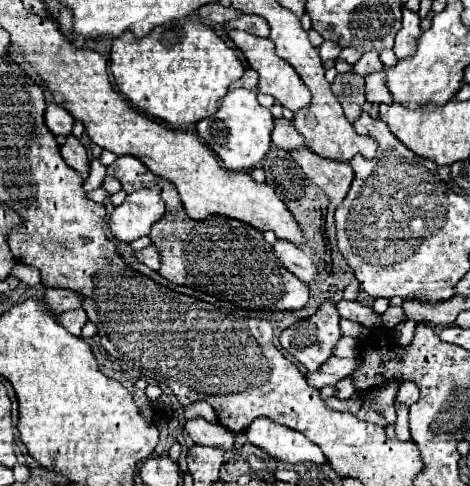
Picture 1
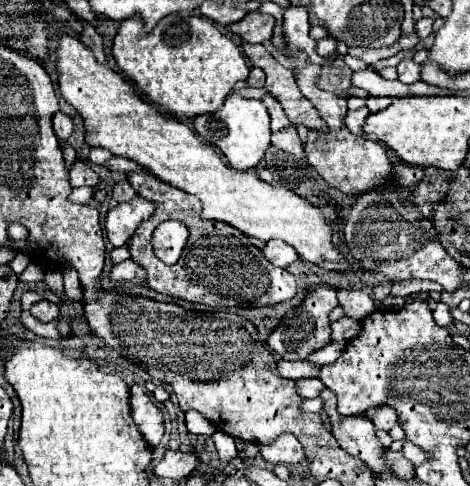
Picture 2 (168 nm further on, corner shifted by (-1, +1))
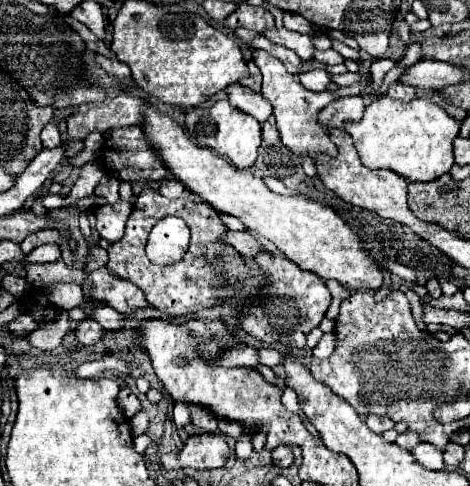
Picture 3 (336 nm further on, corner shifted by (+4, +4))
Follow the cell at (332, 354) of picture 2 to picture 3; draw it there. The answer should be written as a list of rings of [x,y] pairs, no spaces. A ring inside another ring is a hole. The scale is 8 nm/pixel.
[[[259,348],[259,354],[261,354],[261,362],[271,368],[281,364],[281,360],[287,356],[287,352],[277,350],[277,348]]]

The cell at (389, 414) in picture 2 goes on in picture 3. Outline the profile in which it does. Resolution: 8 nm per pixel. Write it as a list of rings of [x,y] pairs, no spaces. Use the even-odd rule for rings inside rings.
[[[367,416],[367,426],[369,426],[373,432],[381,434],[381,432],[393,428],[395,422],[393,422],[391,418],[387,418],[387,416]]]

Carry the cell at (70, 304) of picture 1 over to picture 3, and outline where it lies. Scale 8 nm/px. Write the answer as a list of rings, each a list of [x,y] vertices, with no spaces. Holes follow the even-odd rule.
[[[23,312],[21,316],[17,316],[13,322],[7,324],[7,330],[11,330],[13,334],[31,334],[35,328],[39,326],[39,322],[35,318],[31,318],[31,314]]]

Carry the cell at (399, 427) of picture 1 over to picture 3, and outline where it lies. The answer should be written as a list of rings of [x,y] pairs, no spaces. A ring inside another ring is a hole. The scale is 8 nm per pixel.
[[[419,442],[411,454],[417,458],[417,462],[421,462],[421,466],[429,468],[429,470],[441,470],[443,468],[443,452],[437,450],[435,446],[427,444],[427,442]]]

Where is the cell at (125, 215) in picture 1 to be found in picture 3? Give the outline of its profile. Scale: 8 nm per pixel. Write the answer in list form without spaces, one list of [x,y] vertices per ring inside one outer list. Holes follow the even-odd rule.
[[[117,202],[117,204],[103,204],[95,210],[97,218],[97,230],[101,238],[105,238],[109,244],[119,242],[125,234],[125,224],[129,220],[133,206],[129,202]]]

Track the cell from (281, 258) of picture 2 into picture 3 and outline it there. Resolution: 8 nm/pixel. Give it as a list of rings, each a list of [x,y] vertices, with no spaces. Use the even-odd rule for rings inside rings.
[[[229,232],[223,240],[235,246],[235,250],[239,250],[239,254],[243,254],[245,258],[255,258],[255,254],[263,250],[263,246],[251,236],[251,232]]]

